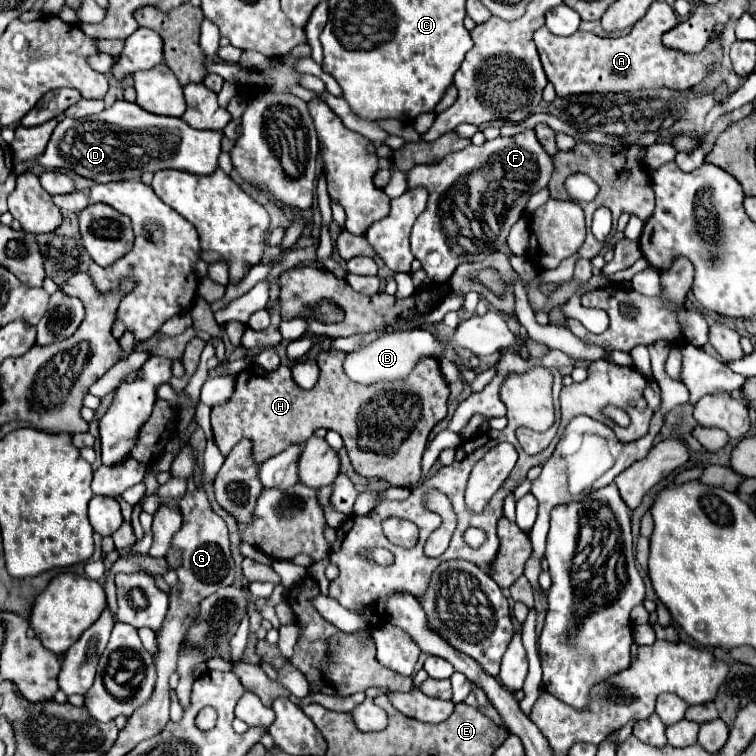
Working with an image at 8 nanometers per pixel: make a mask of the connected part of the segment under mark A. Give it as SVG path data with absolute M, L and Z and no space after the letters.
M653 1L643 19L623 37L597 37L593 33L577 31L571 37L555 37L545 27L537 29L533 39L549 83L559 97L575 93L619 93L641 87L671 87L689 89L697 85L721 59L721 45L711 37L709 45L697 55L685 55L663 47L661 35L677 25L675 11L667 3Z

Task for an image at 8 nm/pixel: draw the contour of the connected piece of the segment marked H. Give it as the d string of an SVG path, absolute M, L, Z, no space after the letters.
M323 351L317 355L319 365L319 381L313 389L301 389L293 379L289 367L281 365L277 371L267 373L259 365L251 363L237 375L237 387L233 397L215 409L211 409L211 425L213 425L213 439L219 451L227 457L229 451L241 441L249 439L253 443L253 461L257 465L265 463L269 457L285 451L289 445L303 445L315 429L325 427L337 431L349 451L351 465L357 473L369 479L385 479L395 487L415 487L421 481L421 457L425 451L427 435L431 433L433 425L447 415L447 397L449 397L449 383L445 381L439 361L433 357L423 357L415 367L415 373L407 377L407 381L391 381L379 385L359 385L351 381L343 373L343 351Z

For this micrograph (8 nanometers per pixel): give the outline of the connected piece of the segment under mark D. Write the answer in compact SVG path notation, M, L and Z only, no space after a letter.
M115 101L109 109L83 119L63 119L41 157L15 165L13 171L21 175L31 165L43 165L45 169L71 169L81 177L95 183L139 179L145 171L179 169L195 175L209 175L217 169L217 157L221 153L221 131L199 131L189 127L179 117L151 115L137 103Z

